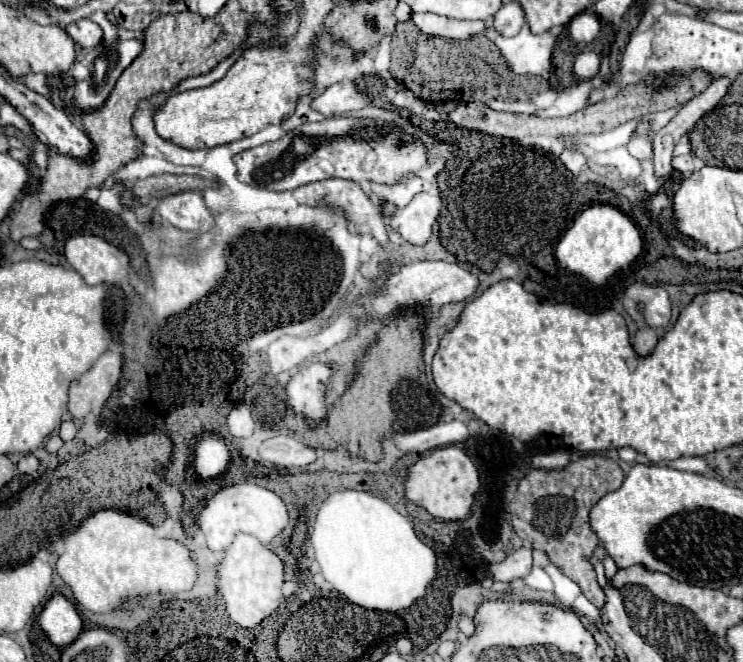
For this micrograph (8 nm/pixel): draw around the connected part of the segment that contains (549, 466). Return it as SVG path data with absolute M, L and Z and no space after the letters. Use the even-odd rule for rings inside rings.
M554 451L554 453L540 453L532 457L532 467L544 471L560 471L570 463L568 451Z

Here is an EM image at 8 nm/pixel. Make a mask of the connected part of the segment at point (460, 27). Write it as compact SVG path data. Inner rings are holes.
M416 13L412 15L412 21L426 35L444 37L444 39L468 39L468 37L484 35L484 31L490 27L486 21L458 21L434 13Z

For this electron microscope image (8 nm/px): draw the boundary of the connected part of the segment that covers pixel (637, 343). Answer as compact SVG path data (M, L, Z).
M644 325L644 327L640 327L640 329L636 331L636 335L634 335L634 349L636 349L638 355L648 355L648 353L654 349L656 341L658 341L656 331L654 331L652 327Z

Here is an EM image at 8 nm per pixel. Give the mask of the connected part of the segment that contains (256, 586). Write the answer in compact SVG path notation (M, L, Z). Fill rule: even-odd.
M238 535L230 545L226 557L222 559L216 573L216 591L222 597L228 617L240 627L256 627L262 619L272 615L282 603L282 583L284 583L284 563L282 559L260 543L252 535Z

